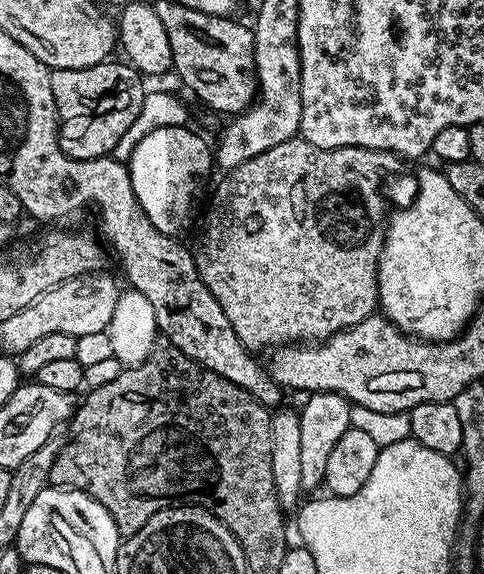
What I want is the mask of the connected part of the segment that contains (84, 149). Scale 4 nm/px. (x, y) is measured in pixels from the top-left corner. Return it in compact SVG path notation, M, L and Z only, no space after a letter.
M108 61L85 69L51 71L59 120L59 147L70 159L101 159L112 154L129 125L141 113L144 76L126 61Z

